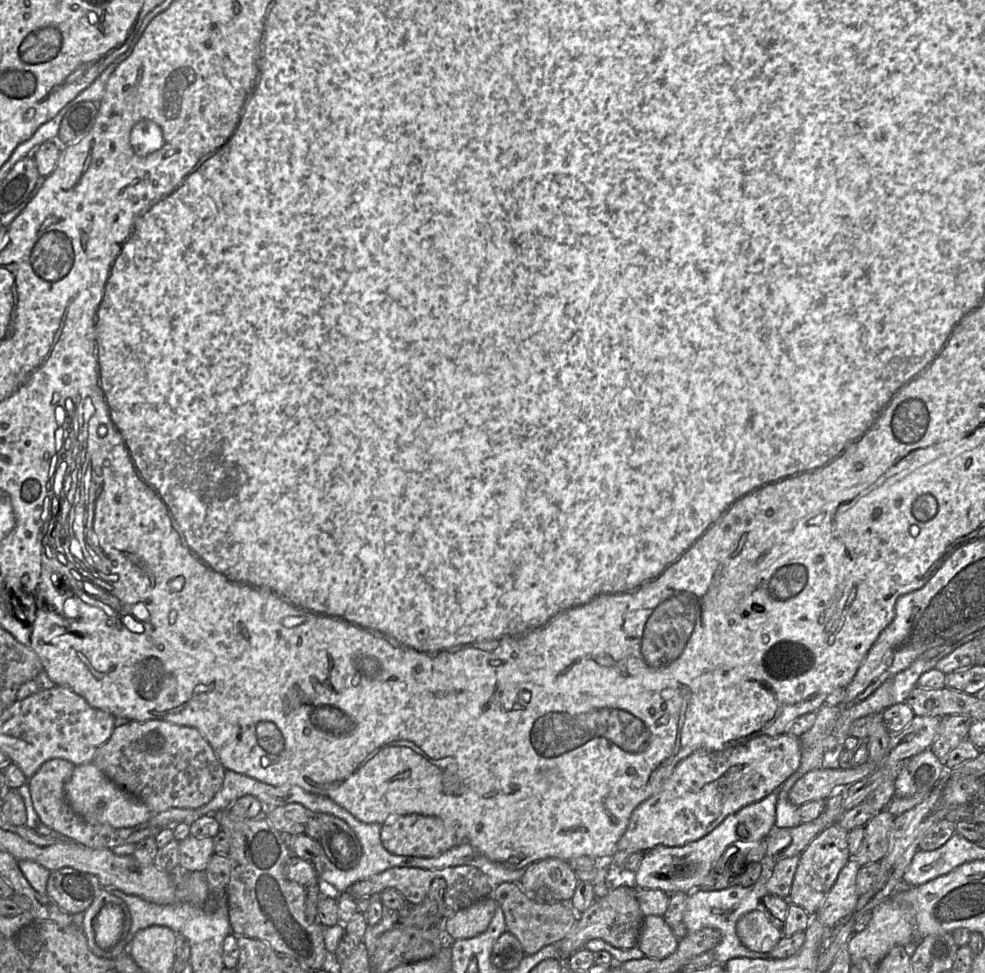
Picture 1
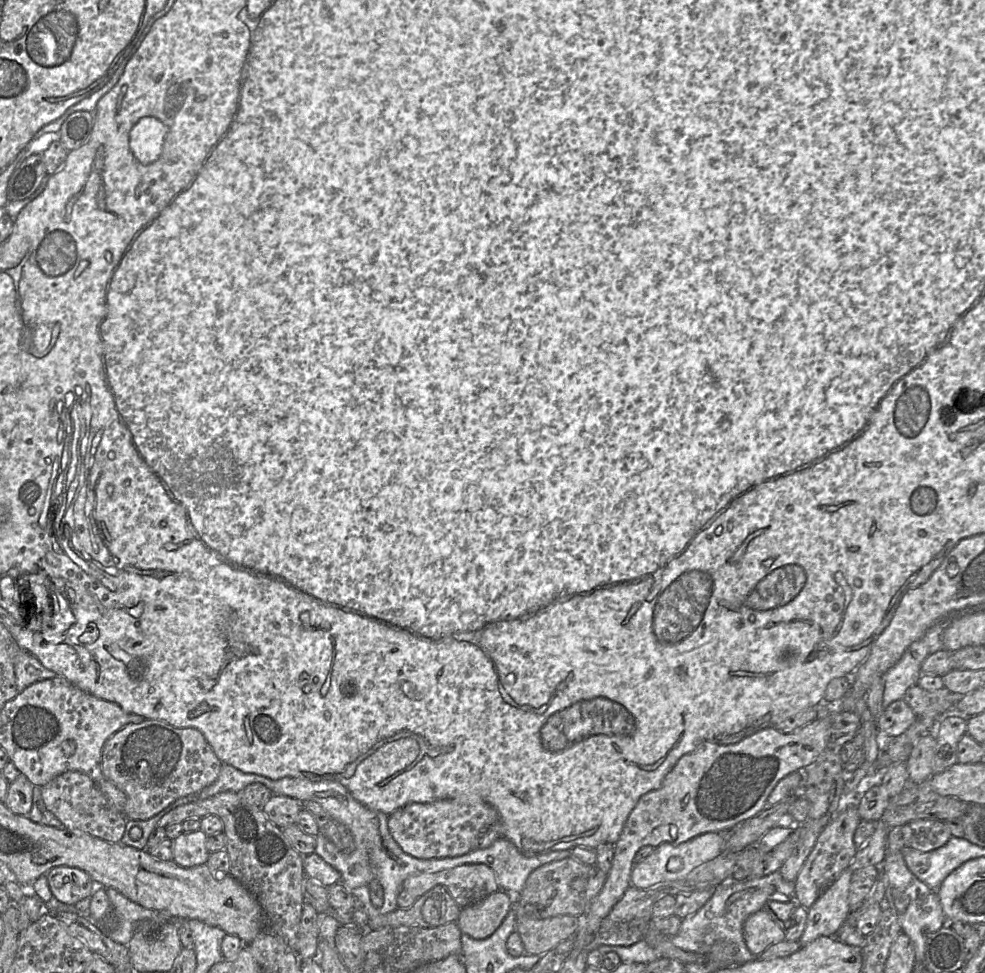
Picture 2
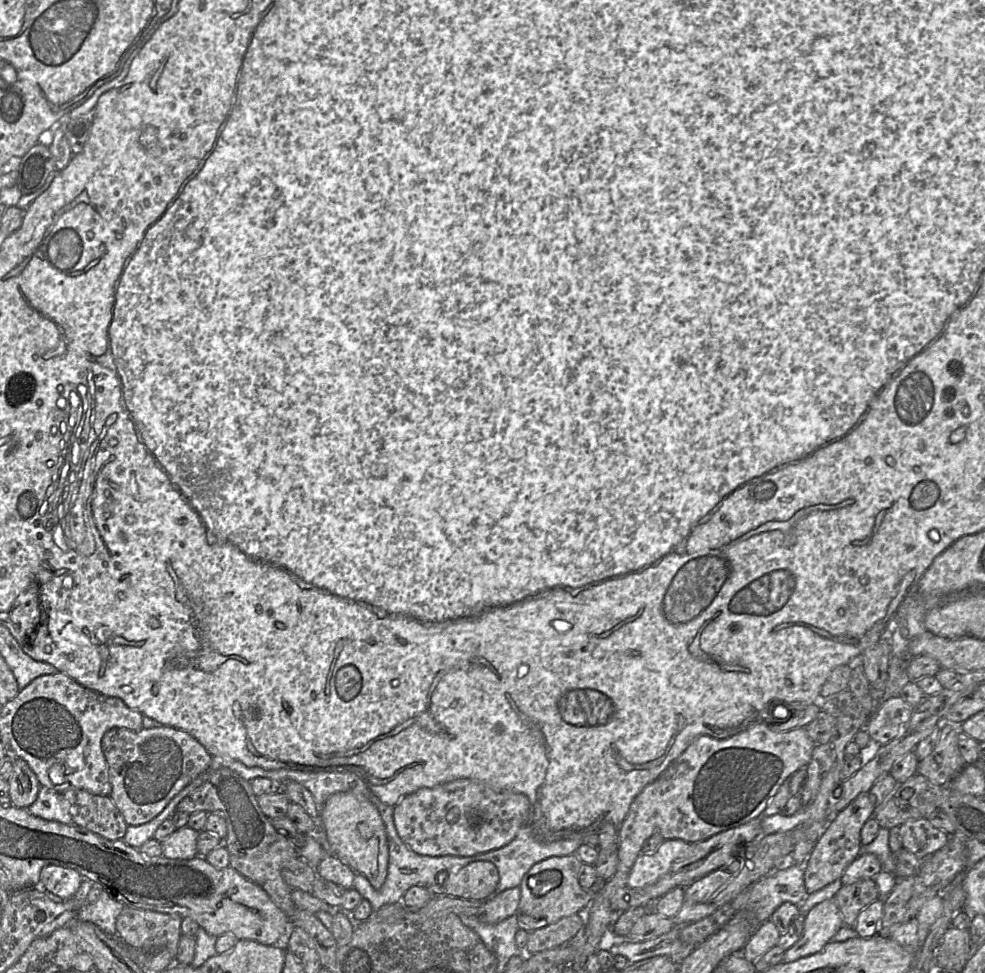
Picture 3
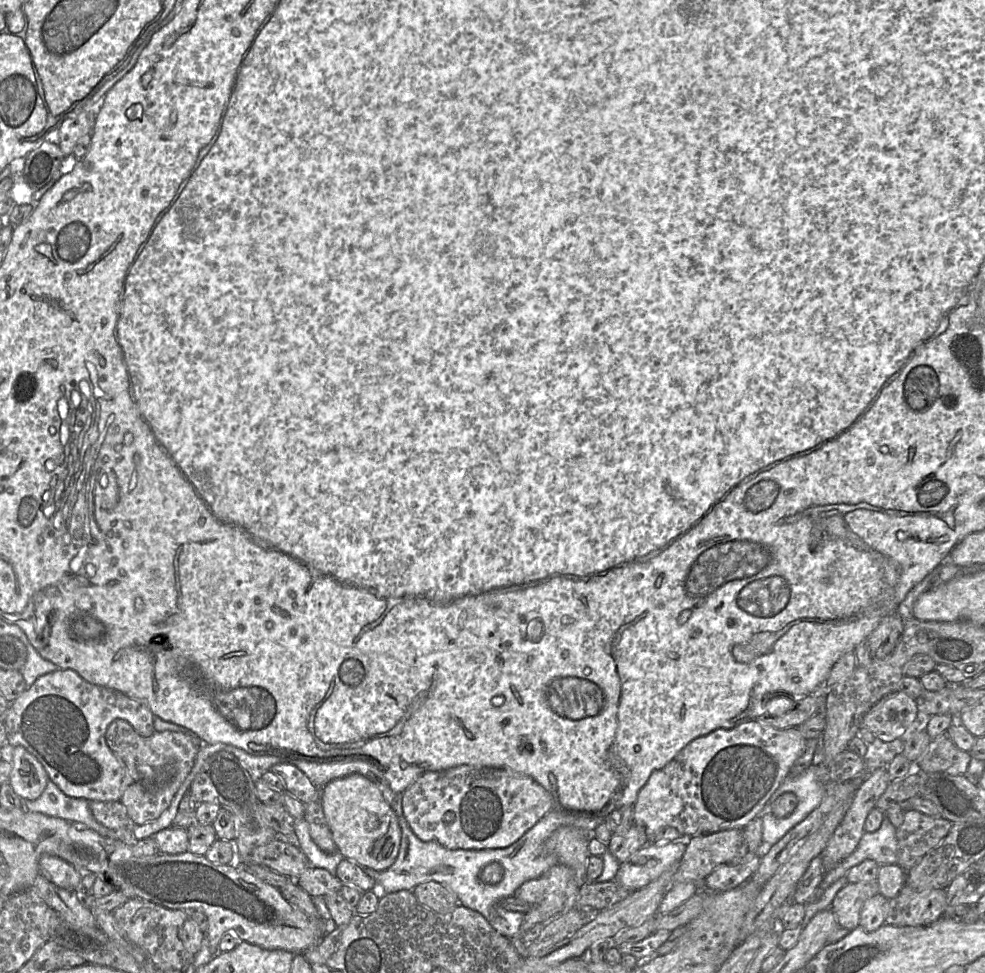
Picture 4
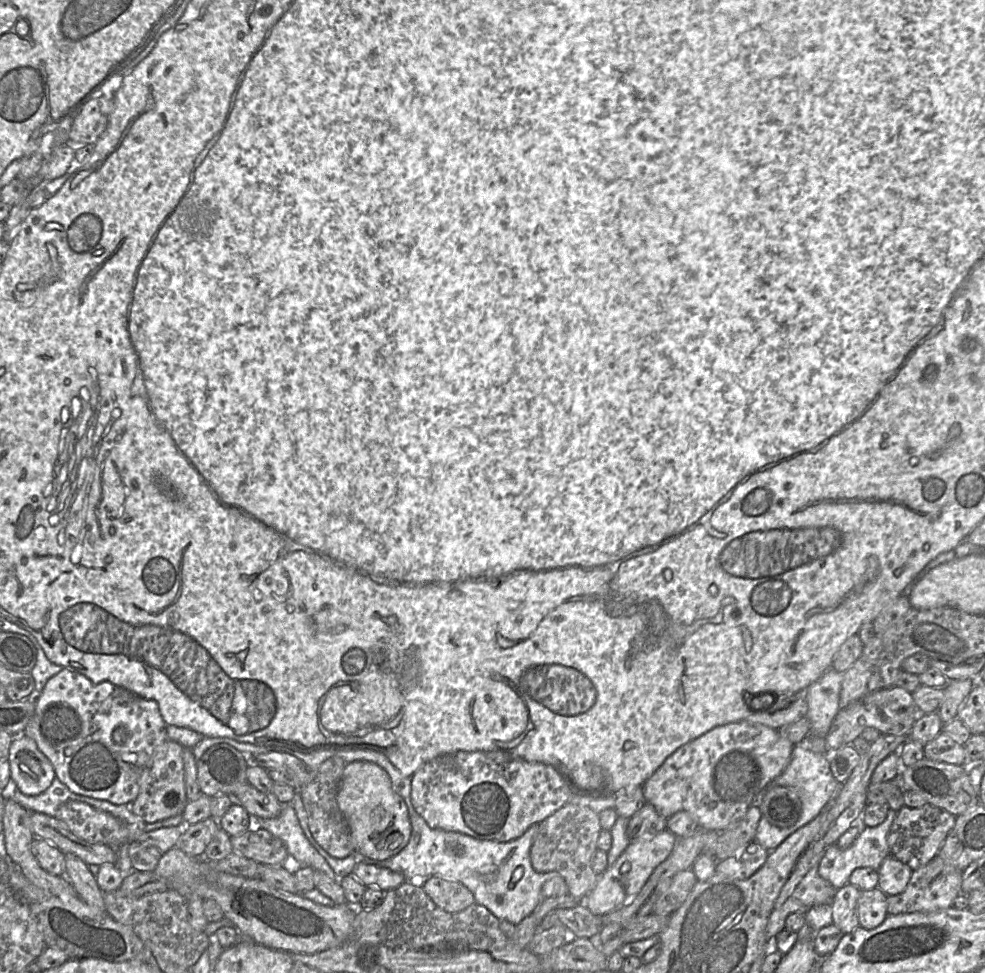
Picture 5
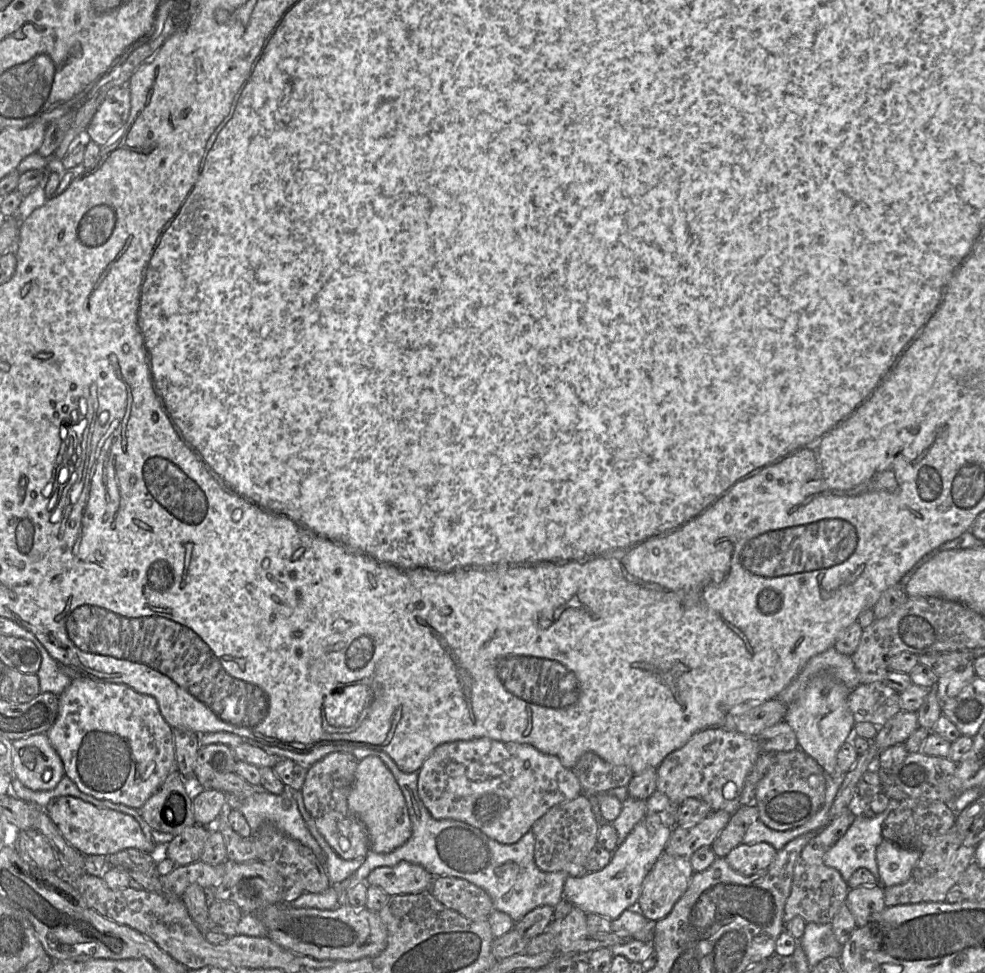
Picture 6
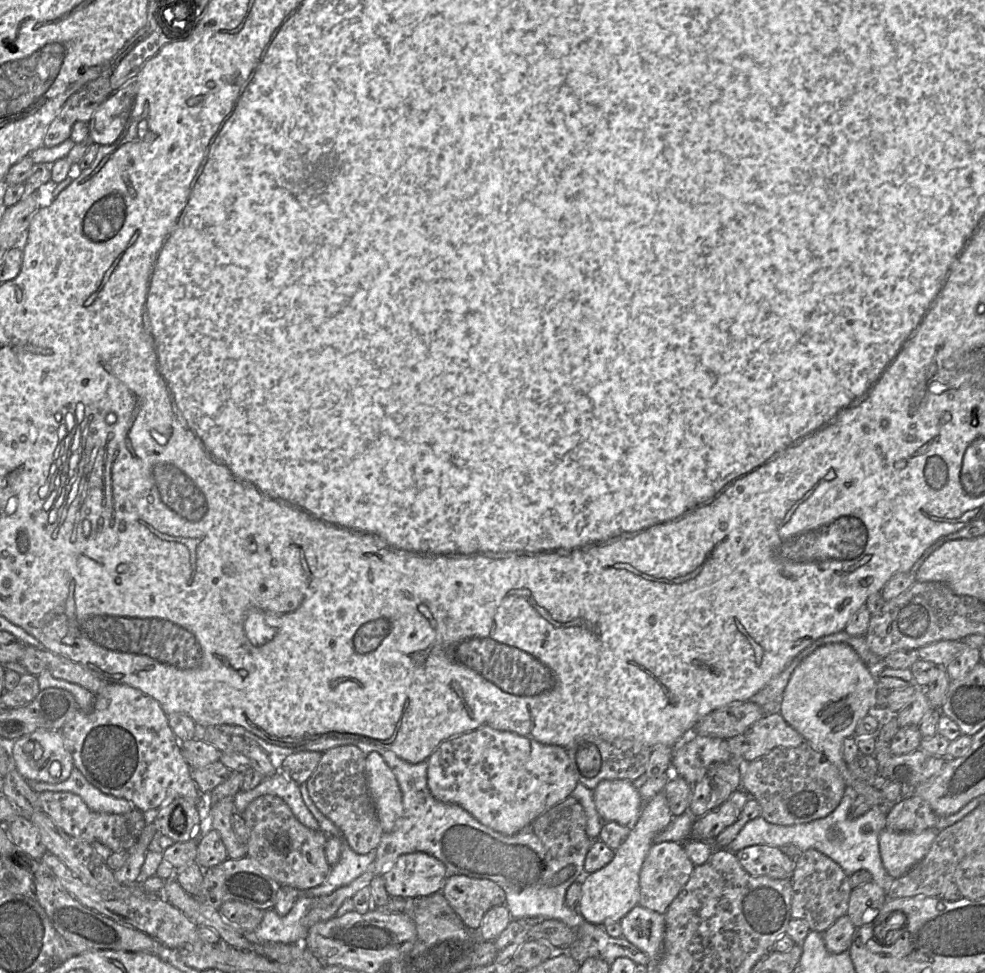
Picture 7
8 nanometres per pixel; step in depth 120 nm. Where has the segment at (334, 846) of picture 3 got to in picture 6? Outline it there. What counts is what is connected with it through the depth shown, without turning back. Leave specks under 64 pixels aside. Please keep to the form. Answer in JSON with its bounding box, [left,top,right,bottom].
[348,756,412,854]

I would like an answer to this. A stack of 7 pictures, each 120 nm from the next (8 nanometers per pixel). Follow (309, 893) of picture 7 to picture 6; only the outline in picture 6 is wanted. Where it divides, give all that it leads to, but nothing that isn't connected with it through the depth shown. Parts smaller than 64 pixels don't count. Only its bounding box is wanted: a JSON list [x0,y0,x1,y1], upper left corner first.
[297,789,366,886]

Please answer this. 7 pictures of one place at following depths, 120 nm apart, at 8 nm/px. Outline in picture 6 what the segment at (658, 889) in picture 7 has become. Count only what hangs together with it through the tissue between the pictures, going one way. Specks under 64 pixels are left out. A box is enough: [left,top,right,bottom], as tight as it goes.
[637,852,694,923]

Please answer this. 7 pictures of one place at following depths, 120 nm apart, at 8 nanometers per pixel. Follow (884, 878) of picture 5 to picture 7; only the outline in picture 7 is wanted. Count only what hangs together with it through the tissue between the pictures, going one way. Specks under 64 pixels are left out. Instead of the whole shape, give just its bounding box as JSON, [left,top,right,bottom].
[879,828,938,879]

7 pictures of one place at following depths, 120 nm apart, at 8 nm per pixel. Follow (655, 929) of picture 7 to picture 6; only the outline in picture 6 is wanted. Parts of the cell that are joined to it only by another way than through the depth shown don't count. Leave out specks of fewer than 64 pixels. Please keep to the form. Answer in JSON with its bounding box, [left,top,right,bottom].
[611,908,654,942]

